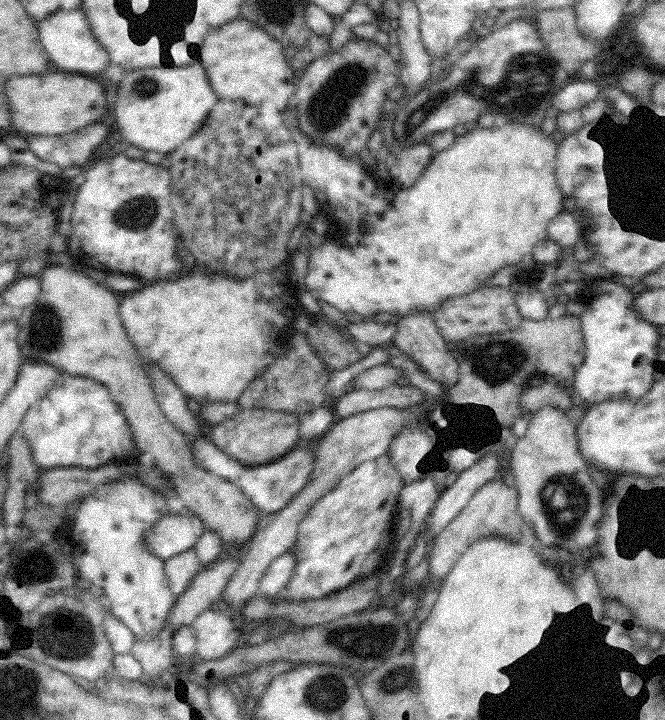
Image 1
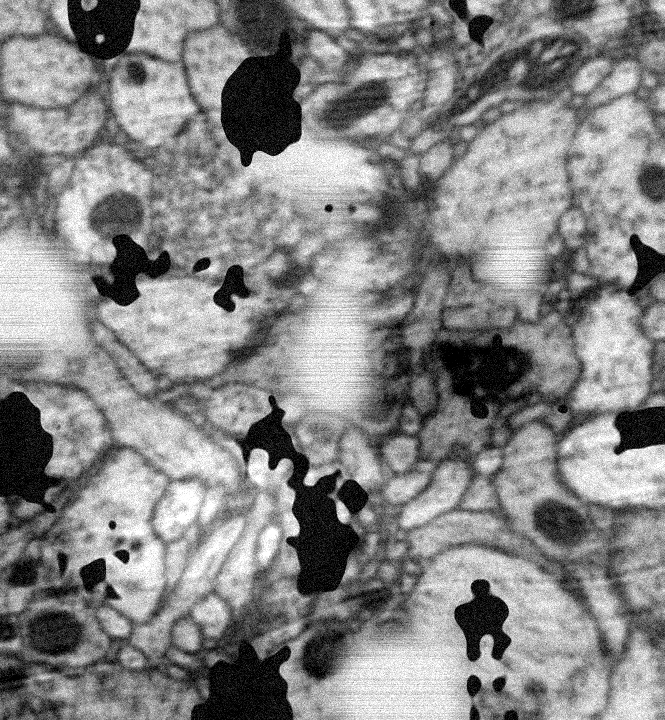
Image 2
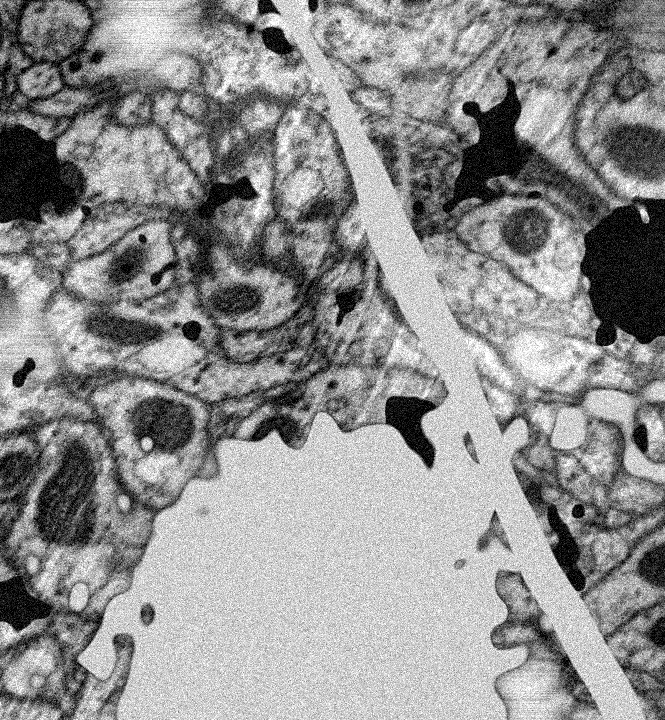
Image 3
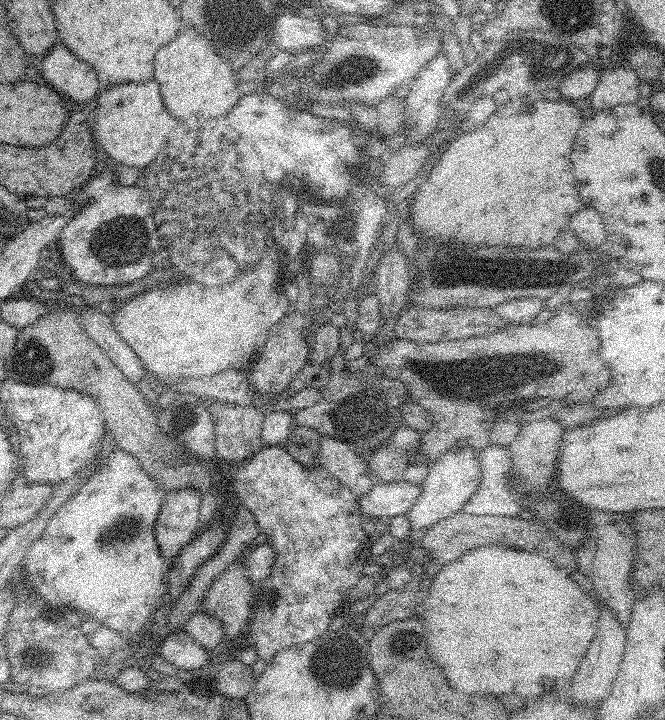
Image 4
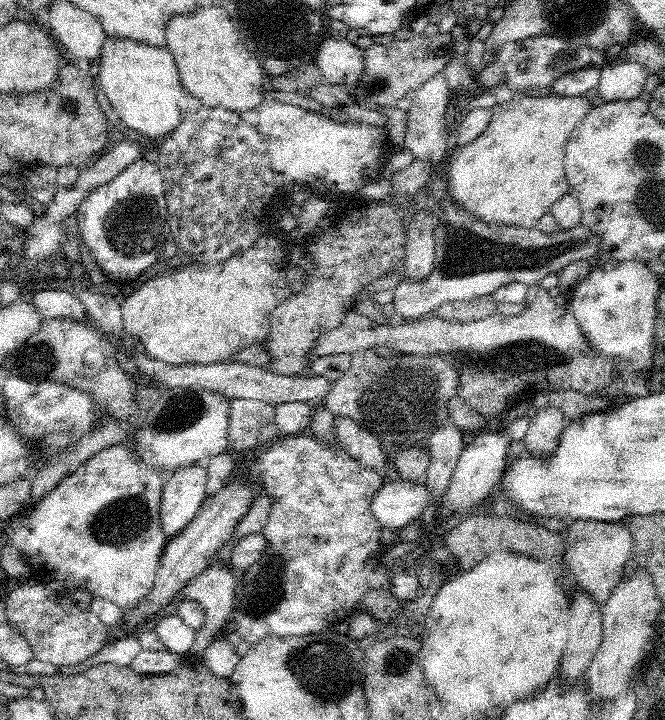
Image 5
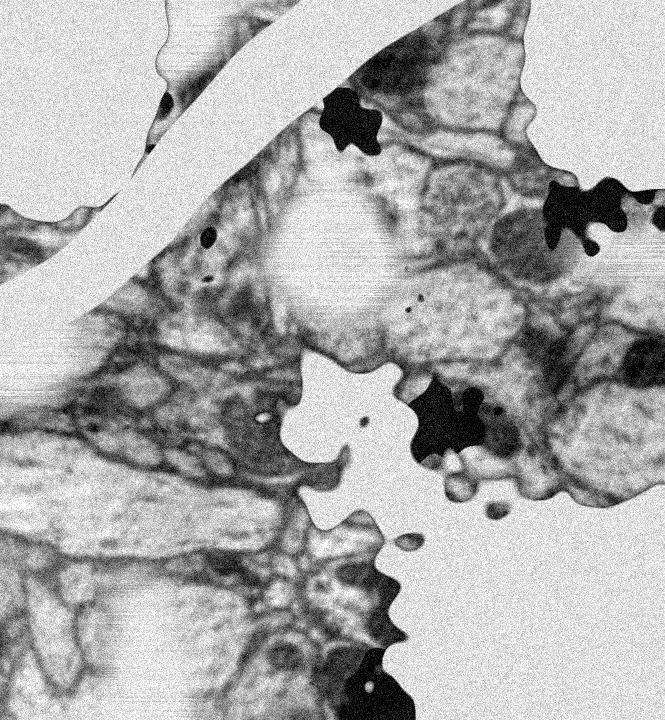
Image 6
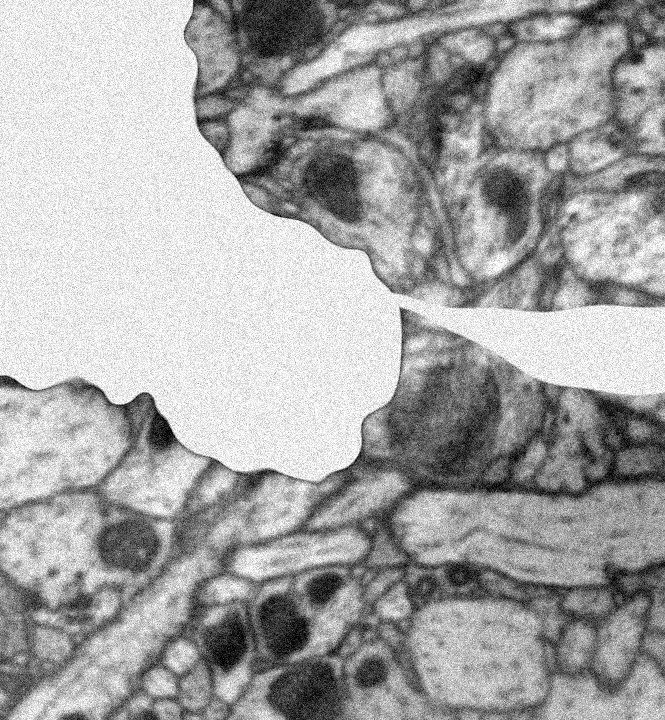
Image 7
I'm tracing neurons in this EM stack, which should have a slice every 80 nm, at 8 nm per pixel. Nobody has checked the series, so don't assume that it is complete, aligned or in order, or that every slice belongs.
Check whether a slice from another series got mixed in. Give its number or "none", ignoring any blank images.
3

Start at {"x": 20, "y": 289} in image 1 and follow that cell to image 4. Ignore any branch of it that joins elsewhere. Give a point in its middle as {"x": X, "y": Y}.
{"x": 17, "y": 313}

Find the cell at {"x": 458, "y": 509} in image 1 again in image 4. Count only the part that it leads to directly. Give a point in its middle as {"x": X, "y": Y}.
{"x": 454, "y": 477}

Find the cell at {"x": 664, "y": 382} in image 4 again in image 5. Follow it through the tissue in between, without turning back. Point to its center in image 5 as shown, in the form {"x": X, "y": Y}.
{"x": 615, "y": 307}

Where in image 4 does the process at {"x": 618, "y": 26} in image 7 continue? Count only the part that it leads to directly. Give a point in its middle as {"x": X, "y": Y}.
{"x": 509, "y": 183}

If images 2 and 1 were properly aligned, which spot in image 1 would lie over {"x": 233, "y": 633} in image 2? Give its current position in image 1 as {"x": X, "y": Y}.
{"x": 229, "y": 653}

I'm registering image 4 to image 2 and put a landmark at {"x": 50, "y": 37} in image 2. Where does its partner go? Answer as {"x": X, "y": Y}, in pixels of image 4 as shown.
{"x": 34, "y": 88}

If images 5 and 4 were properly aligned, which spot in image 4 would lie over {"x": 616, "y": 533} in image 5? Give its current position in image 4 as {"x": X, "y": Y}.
{"x": 625, "y": 531}

